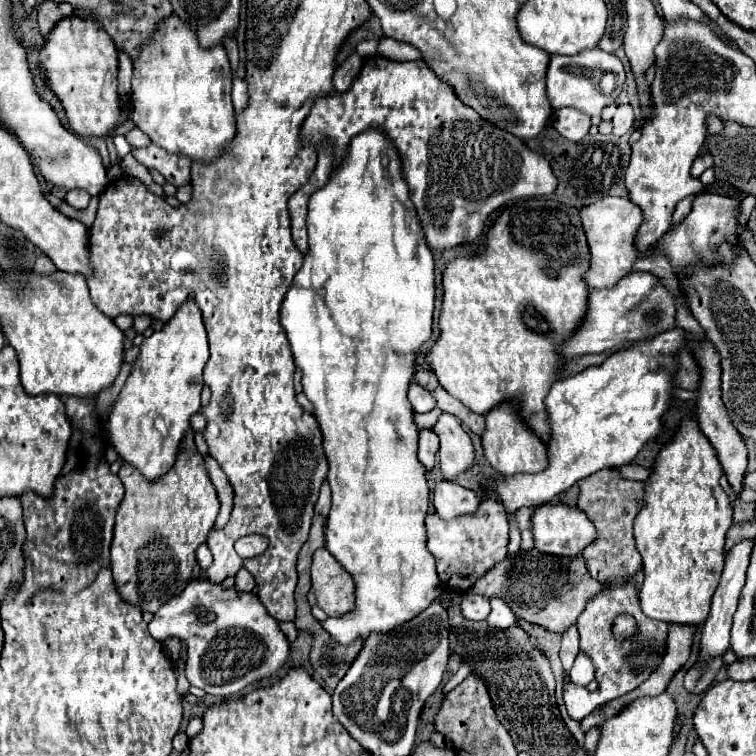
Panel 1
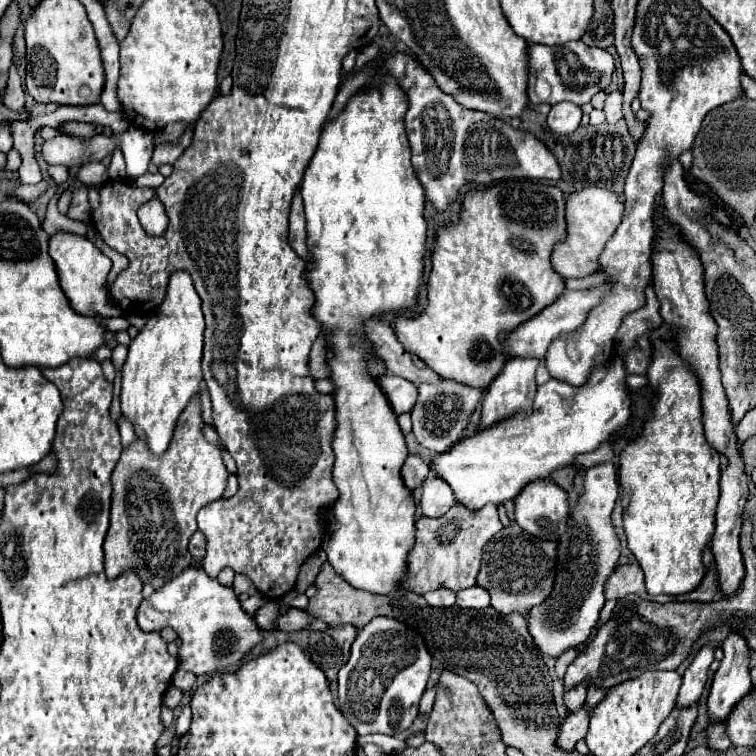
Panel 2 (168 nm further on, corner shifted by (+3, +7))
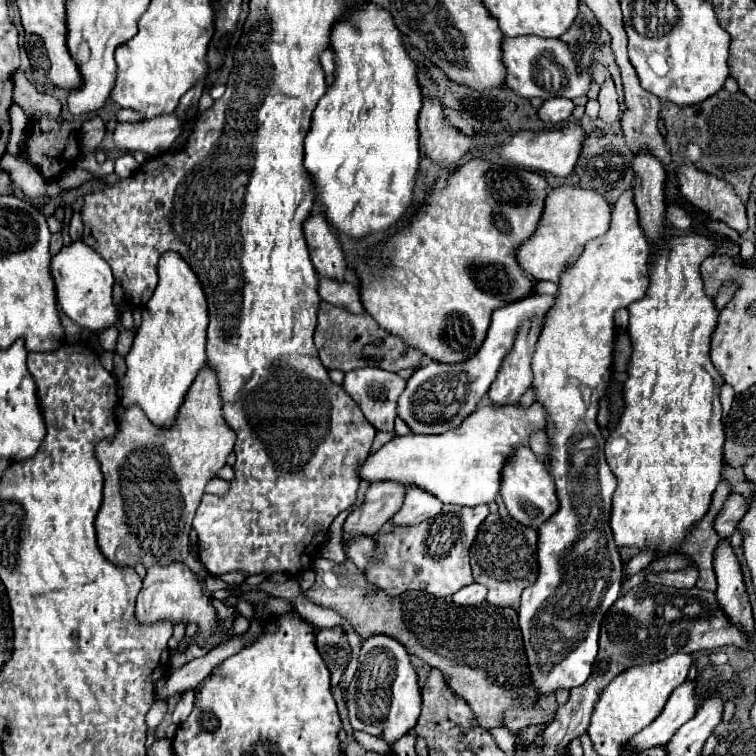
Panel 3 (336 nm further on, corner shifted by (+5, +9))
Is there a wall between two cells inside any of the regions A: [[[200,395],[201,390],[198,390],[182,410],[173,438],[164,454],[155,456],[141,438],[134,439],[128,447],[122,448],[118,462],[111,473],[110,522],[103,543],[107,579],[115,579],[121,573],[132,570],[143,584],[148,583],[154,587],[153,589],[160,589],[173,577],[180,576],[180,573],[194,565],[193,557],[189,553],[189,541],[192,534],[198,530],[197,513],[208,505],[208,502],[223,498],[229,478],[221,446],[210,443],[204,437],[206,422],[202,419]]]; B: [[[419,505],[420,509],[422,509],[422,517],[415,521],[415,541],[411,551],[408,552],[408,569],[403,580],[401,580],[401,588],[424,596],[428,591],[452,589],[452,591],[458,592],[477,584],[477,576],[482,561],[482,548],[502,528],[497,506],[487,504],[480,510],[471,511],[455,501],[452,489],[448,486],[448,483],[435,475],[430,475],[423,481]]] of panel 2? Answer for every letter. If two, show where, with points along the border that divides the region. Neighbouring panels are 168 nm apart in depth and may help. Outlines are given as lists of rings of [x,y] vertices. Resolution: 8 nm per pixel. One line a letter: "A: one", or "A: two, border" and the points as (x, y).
A: one
B: two, border (456, 501), (439, 516), (422, 517)

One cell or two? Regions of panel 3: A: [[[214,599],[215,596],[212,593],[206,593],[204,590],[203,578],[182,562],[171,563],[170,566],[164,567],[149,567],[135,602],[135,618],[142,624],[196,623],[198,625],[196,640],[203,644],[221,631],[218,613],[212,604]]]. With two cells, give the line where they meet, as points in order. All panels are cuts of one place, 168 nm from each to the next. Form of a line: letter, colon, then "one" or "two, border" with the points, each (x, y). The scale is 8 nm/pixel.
A: one

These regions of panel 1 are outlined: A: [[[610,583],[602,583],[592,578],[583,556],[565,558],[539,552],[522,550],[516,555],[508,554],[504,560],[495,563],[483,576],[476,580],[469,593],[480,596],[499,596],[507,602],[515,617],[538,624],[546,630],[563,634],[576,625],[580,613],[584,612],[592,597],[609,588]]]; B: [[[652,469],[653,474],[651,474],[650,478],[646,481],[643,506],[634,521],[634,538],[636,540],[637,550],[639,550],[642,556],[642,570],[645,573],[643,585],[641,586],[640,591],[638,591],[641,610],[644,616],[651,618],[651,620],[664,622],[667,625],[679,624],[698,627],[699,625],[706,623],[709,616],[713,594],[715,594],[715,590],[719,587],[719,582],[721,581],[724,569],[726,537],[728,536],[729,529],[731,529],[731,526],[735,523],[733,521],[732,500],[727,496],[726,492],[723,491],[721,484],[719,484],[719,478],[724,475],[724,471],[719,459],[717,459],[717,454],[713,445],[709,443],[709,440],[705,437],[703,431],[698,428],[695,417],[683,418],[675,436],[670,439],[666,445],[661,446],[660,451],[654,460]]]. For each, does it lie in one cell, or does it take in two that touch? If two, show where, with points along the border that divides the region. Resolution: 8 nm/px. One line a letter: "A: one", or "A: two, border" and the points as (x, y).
A: one
B: one

